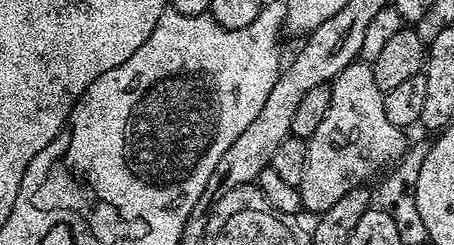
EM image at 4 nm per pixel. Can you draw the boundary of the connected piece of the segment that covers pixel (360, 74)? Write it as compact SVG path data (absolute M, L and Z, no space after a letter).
M355 60L348 64L348 68L344 68L337 76L334 77L334 81L329 83L330 91L332 92L332 104L328 104L328 112L324 116L324 121L316 127L316 132L312 132L312 136L306 142L308 148L308 164L304 164L304 180L300 180L300 184L297 186L300 196L302 197L302 209L309 212L311 210L314 216L322 213L322 211L332 208L332 204L336 204L336 200L340 200L340 196L348 196L348 192L352 192L356 187L369 183L369 178L385 164L386 161L390 161L390 164L397 163L398 159L406 153L408 149L408 141L404 135L403 127L394 126L392 120L388 120L388 115L384 112L384 91L376 84L376 76L374 75L374 68L371 63L363 62L361 60Z

